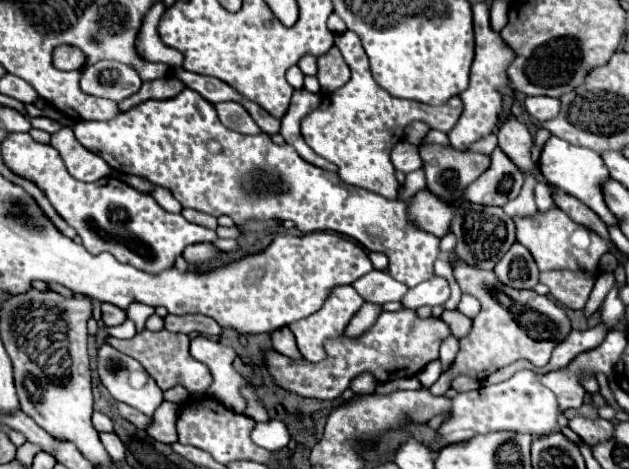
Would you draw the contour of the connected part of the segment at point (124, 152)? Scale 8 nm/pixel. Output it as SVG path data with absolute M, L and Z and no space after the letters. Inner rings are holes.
M184 89L176 97L164 101L144 101L110 121L78 121L72 129L76 139L88 151L100 155L112 169L122 175L144 177L154 185L166 187L182 203L182 207L192 207L214 217L230 215L236 225L248 219L264 221L278 217L282 221L294 221L302 233L336 231L356 239L368 251L386 253L390 259L390 275L408 287L416 287L418 283L434 277L434 261L440 255L440 239L410 221L404 201L382 199L372 191L346 185L336 173L306 163L288 143L276 145L266 133L242 135L226 129L220 123L214 105L194 89ZM208 141L218 141L220 149L216 153L208 151Z

